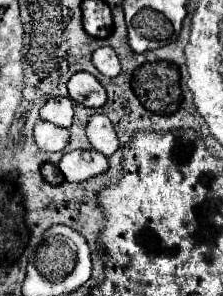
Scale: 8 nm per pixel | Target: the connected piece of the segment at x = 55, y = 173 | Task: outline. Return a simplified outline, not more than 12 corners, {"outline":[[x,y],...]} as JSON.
{"outline":[[53,163],[41,167],[41,177],[49,185],[61,185],[65,179]]}

